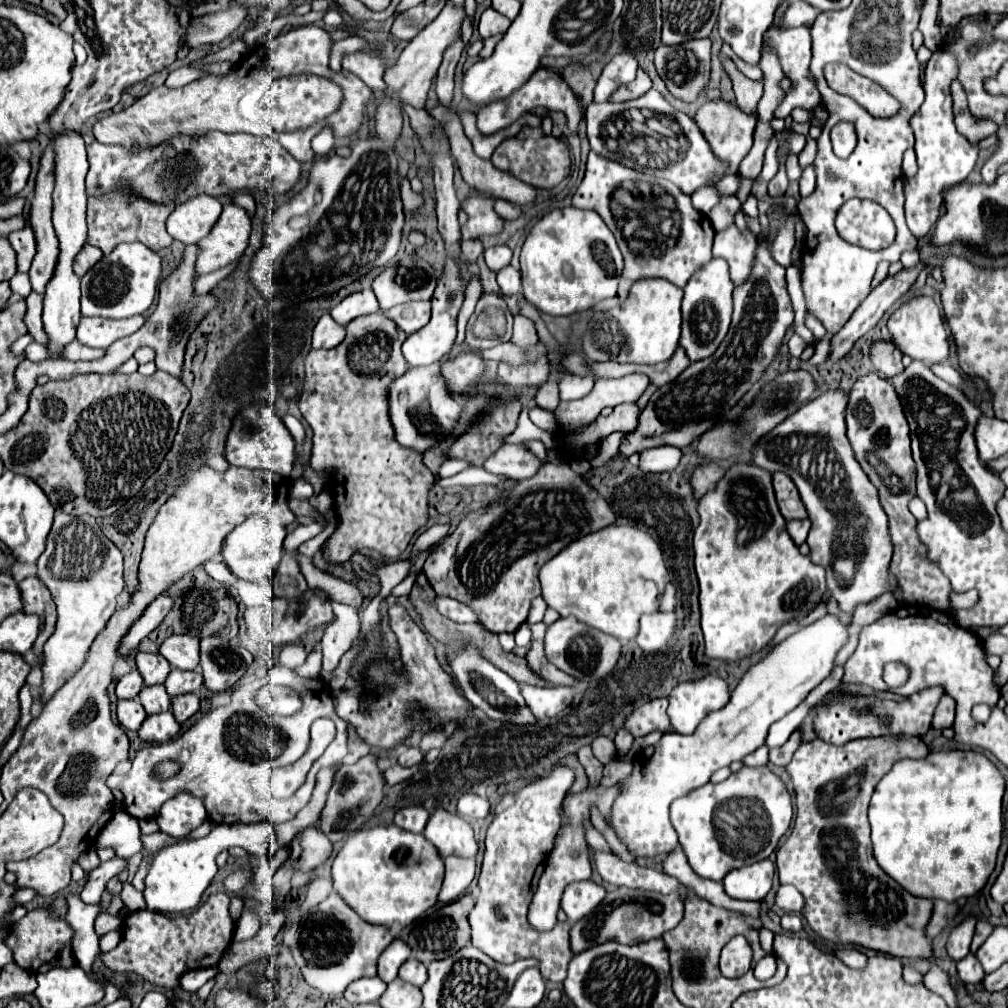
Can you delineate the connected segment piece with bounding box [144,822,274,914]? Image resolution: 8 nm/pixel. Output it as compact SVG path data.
M268 822L256 824L222 824L214 826L214 830L196 840L180 840L176 844L160 848L148 862L146 874L146 890L144 900L148 910L160 914L184 914L198 906L204 890L210 886L212 878L216 876L216 862L214 858L232 846L244 848L248 854L264 856L268 852L268 844L274 842L274 832Z

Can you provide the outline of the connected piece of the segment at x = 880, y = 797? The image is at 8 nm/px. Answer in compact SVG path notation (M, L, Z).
M948 750L930 752L922 760L898 760L876 784L868 810L871 840L878 864L914 896L930 900L942 898L946 902L974 896L982 890L996 864L1002 838L1002 796L1004 776L982 752Z

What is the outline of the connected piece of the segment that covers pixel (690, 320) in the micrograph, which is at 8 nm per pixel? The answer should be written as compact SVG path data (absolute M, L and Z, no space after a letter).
M712 258L710 262L700 266L700 270L694 272L694 276L684 286L680 344L684 346L692 362L712 356L712 352L724 340L732 316L732 290L734 290L734 282L730 280L728 264L722 258Z

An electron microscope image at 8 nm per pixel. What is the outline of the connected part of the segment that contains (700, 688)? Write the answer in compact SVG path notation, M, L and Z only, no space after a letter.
M708 674L704 678L678 684L670 692L668 700L672 730L680 734L692 734L710 712L720 710L728 704L730 690L720 676Z

